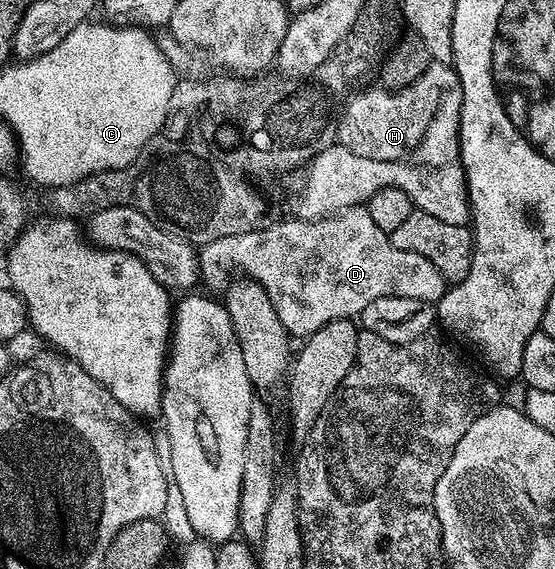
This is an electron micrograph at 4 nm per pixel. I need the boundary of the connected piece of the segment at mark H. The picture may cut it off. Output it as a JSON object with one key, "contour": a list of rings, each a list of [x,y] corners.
{"contour":[[[432,60],[429,68],[425,68],[425,72],[421,72],[421,76],[413,80],[413,84],[400,90],[378,89],[363,90],[360,94],[352,93],[352,98],[348,97],[342,103],[341,113],[337,118],[338,145],[357,152],[357,156],[369,156],[373,160],[386,162],[411,162],[415,166],[444,166],[458,159],[463,93],[454,65]]]}

